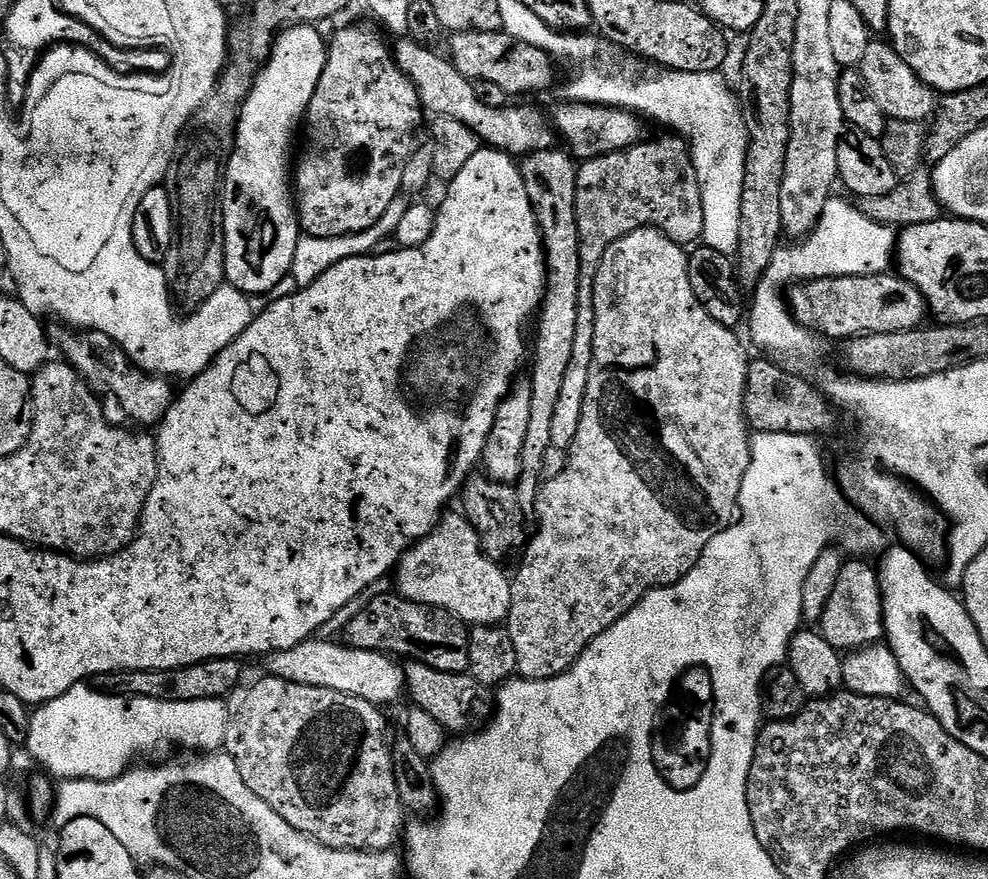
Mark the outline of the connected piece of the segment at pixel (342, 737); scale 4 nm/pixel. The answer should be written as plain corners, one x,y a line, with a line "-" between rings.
265,675
264,680
257,684
245,683
235,688
226,697
226,719
224,726
224,748
228,756
234,758
234,766
238,766
238,774
242,774
242,782
250,786
266,806
270,806
294,830
298,830
303,836
310,836
319,844
325,844
328,848
348,848
352,852
387,852
397,847
402,833
406,827
406,809
400,800
398,786
394,782
394,762
392,761
392,744
390,736
388,740
388,720
383,716
381,709
375,704
366,702
357,696
342,694
338,690
326,690
322,686
306,686
298,682
286,682
277,676

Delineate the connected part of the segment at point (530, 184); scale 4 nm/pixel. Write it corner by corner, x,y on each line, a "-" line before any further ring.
545,146
537,152
529,152
519,161
522,180
526,182
526,192
530,194
530,202
540,224
544,258
548,265
548,287
544,289
544,303
540,305
538,313
540,330
536,338
536,362
530,377
530,427
526,434
526,446
522,450
522,474
514,485
520,510
525,514
535,513
536,510
544,474
542,458
546,458
546,450
553,447
550,437
554,414
557,413
562,381
566,379
566,370
570,370
570,358
574,358
574,330
578,330
578,286
582,278
576,213
578,164
571,152
560,148

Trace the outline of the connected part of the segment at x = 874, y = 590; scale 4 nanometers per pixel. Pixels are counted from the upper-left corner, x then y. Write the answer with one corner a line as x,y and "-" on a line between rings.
852,558
840,565
838,586
834,586
834,594
824,611
824,618
818,625
821,636
830,642
830,646
847,654
858,648
868,648
879,644
885,639
884,614
880,606
880,589
878,587
878,572
860,558

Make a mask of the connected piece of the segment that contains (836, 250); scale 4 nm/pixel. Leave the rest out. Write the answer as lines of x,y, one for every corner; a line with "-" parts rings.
837,198
828,199
828,201
826,202
826,206
822,210
822,218
816,223
816,228
811,234
803,237
803,239
801,239
799,242
789,243
792,244
789,246
789,248
788,245
781,247
780,251
777,252
774,259
772,259
772,267
767,277
761,280
760,283
756,285
754,289
754,295
756,295
756,297
754,297
753,300
751,297
750,307
747,309
746,312
746,328
749,328
749,330
752,331
753,342
756,343
762,351
764,351
761,353
767,354
769,357
775,358
777,361
783,362
785,365
794,366
795,371
800,374
807,373
807,368
814,367
815,364
823,358
825,341
821,339
821,337
817,335
817,333
811,332
808,328
802,327
802,325
800,325
799,322
794,319
788,307
788,302
786,299
786,289
797,282
803,282
806,280
817,280
818,278
834,278
835,276
876,276
879,272
888,272
890,268
890,266
888,266
888,263
890,265
893,263
894,253
896,251
896,241
898,239
898,236
897,233
893,231
893,229
882,226
881,224
879,224
878,222
874,222
870,218
866,218
866,214
862,214
859,210
859,207
857,207
855,203
847,204
847,202
844,200
836,199

